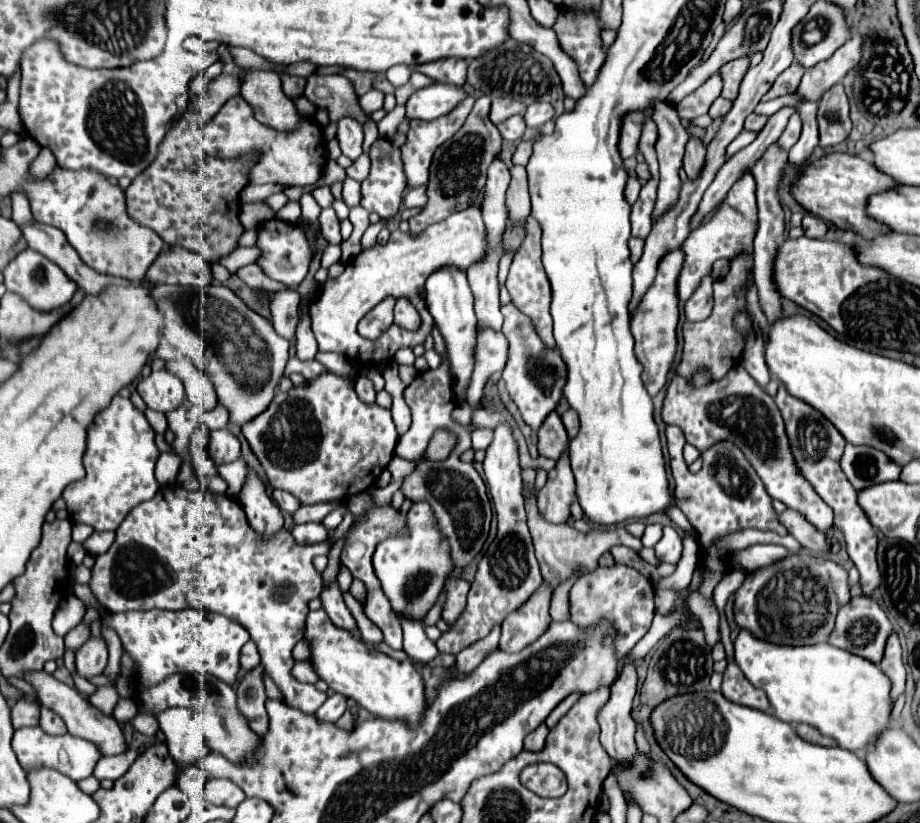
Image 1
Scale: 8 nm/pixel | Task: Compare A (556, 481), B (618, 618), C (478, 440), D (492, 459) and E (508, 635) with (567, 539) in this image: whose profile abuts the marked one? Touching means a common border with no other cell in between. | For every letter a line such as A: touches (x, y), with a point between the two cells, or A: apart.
A: touches (542, 516)
B: touches (588, 572)
C: apart
D: touches (532, 540)
E: touches (547, 585)

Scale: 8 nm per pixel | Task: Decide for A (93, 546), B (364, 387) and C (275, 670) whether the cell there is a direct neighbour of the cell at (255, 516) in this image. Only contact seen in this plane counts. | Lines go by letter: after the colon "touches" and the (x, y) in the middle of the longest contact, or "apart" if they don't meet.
A: apart
B: apart
C: touches (252, 525)

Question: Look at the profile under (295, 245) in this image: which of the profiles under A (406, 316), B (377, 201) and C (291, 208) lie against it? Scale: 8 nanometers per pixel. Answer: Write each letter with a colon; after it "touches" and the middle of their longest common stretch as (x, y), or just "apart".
A: apart
B: apart
C: touches (284, 220)

